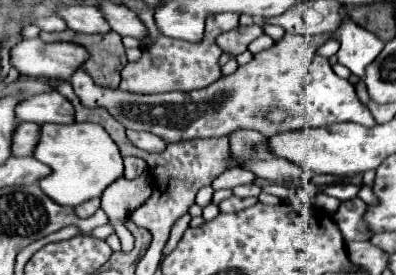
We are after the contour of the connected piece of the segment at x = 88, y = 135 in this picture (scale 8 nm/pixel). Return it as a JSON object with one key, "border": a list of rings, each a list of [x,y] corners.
{"border":[[[93,122],[43,124],[33,158],[51,168],[51,174],[39,180],[39,188],[61,206],[79,206],[91,198],[99,198],[115,178],[123,176],[123,158],[117,144],[109,138],[103,126]]]}

